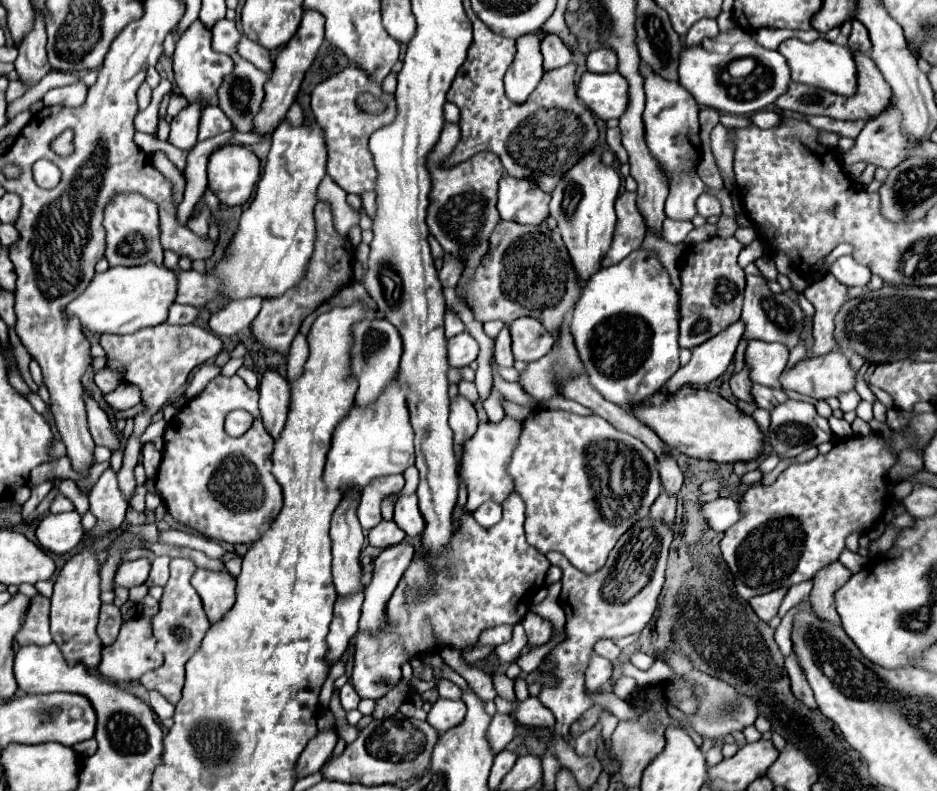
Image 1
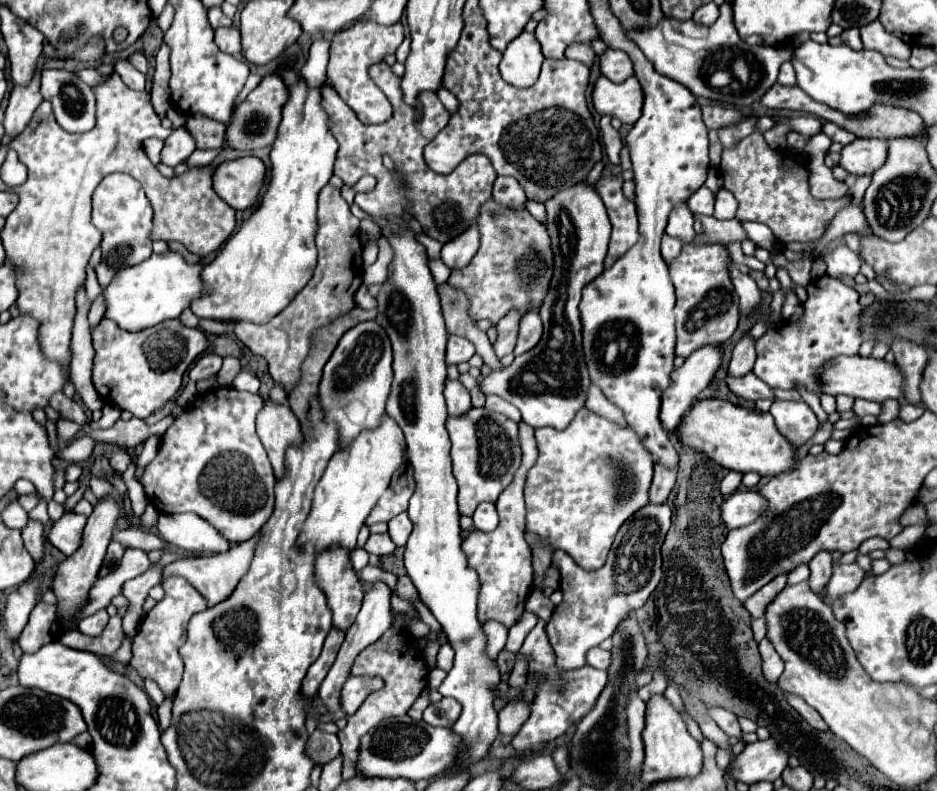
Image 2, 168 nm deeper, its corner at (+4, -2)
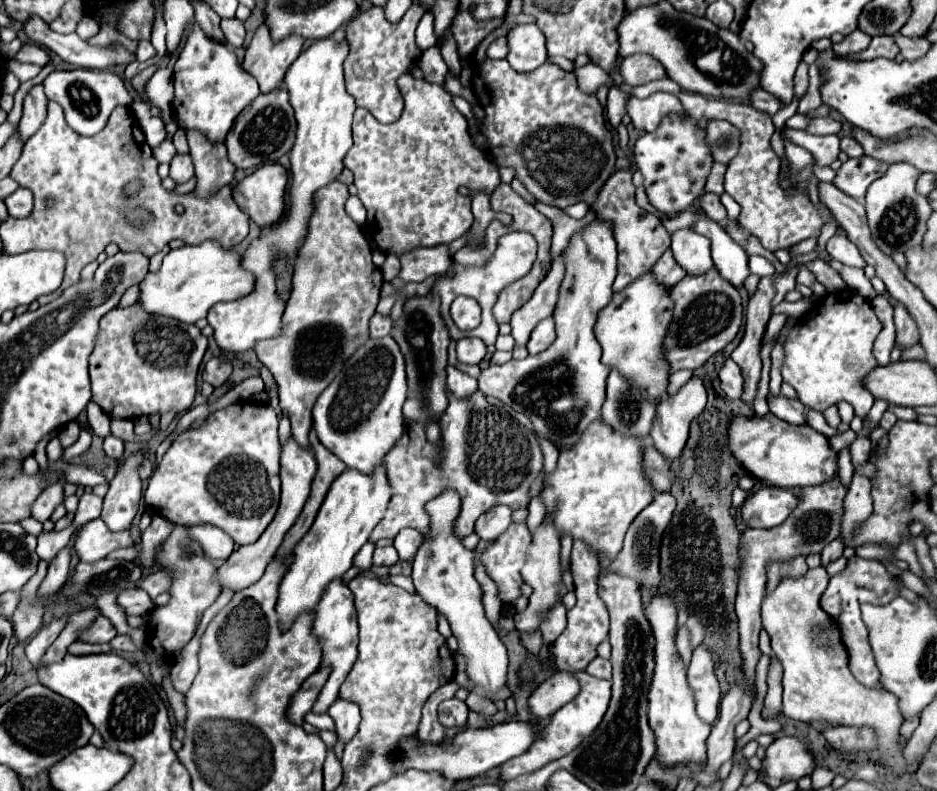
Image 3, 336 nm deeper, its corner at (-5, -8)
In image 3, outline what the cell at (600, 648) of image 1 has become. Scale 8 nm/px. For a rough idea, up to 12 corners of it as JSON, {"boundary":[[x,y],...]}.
{"boundary":[[603,658],[589,662],[585,672],[595,678],[609,680],[611,662]]}

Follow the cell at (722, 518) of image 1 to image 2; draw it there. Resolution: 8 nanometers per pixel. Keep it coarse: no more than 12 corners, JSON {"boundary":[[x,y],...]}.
{"boundary":[[736,490],[720,516],[732,528],[748,526],[768,502],[758,492]]}

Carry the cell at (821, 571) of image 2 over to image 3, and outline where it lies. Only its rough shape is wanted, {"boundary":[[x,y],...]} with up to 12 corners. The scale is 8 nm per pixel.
{"boundary":[[841,538],[829,542],[821,552],[821,564],[841,558]]}

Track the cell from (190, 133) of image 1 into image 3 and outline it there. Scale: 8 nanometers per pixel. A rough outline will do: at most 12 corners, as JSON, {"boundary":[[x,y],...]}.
{"boundary":[[175,154],[169,176],[183,184],[193,178],[189,154]]}

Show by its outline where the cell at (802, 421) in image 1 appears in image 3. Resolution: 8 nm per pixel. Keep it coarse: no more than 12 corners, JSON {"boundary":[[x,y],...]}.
{"boundary":[[767,394],[769,412],[789,424],[805,422],[805,406]]}

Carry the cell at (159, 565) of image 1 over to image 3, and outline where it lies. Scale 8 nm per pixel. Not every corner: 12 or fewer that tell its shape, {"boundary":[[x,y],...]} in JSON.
{"boundary":[[127,588],[117,594],[125,614],[147,614],[153,602],[145,590]]}

